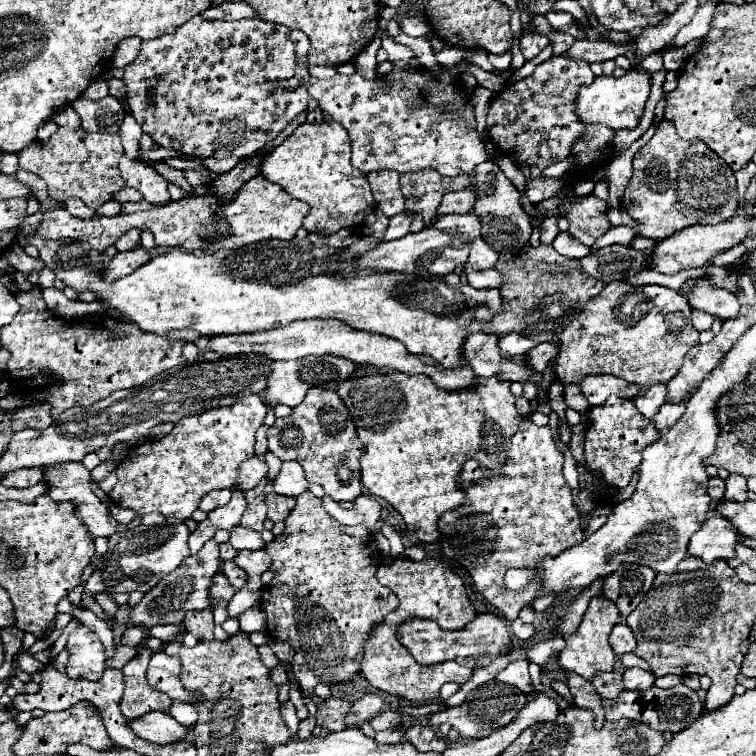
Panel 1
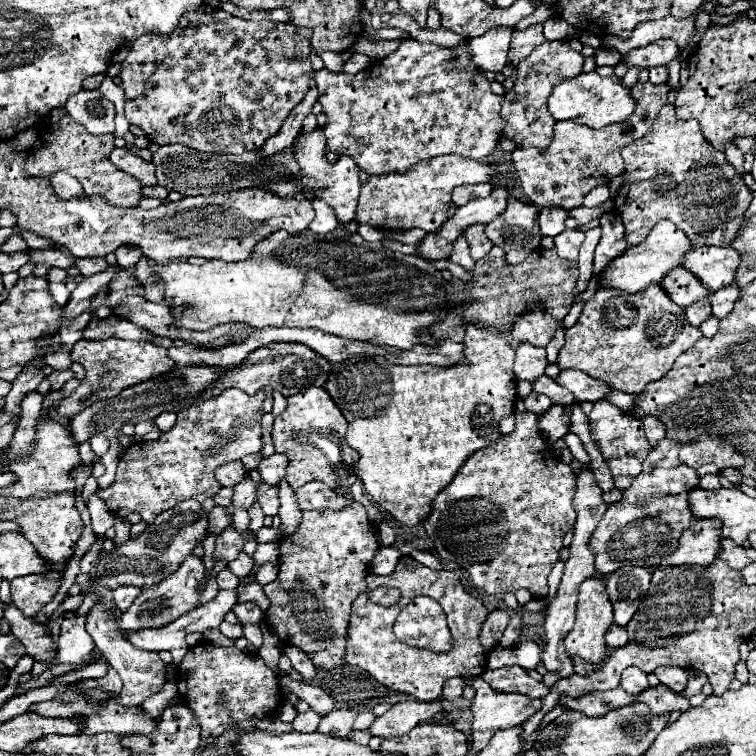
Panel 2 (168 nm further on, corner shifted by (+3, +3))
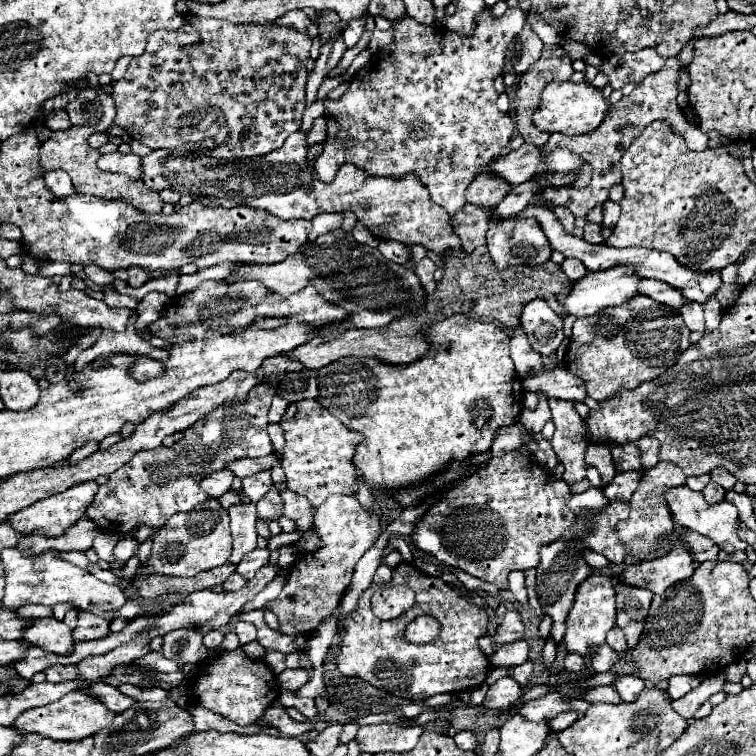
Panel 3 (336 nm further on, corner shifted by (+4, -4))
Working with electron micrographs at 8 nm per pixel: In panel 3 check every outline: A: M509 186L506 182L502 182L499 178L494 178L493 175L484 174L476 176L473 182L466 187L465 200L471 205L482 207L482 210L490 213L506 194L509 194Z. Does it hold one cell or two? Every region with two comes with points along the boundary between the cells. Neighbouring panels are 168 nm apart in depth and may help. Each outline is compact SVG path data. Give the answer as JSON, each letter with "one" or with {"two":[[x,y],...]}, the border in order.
{"A":"one"}

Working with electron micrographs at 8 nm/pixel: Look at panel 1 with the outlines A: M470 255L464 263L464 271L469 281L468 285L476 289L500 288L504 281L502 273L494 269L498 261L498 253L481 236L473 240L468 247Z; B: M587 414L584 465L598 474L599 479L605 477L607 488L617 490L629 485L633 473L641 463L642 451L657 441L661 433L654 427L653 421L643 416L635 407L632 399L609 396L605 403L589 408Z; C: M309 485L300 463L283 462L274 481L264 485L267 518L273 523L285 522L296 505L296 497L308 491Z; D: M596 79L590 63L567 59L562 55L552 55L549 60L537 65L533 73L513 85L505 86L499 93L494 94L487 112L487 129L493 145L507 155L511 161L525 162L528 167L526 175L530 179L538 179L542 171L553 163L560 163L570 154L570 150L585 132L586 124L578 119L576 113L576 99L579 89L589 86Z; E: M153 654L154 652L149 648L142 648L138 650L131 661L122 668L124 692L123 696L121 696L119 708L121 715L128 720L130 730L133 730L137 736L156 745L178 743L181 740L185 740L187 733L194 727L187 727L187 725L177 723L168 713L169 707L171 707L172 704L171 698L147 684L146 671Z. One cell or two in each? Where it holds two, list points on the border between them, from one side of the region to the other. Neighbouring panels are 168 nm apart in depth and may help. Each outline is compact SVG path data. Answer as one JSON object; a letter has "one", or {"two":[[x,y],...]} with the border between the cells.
{"A":{"two":[[468,261],[468,264],[474,270],[493,269]]},"B":"one","C":{"two":[[272,481],[273,488],[279,494],[295,498]]},"D":"one","E":{"two":[[167,712],[153,710],[128,721]]}}

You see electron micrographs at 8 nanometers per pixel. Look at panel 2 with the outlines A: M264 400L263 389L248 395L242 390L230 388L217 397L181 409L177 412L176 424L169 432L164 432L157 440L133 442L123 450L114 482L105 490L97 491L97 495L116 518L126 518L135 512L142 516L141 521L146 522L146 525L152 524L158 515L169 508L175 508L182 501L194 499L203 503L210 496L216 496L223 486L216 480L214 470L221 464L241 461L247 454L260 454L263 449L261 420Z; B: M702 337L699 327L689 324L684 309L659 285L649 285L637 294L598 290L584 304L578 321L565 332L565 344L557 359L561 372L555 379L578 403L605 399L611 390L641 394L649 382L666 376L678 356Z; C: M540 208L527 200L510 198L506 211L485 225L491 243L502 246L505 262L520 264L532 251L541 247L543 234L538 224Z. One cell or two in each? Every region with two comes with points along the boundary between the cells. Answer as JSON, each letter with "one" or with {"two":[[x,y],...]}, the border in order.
{"A":"one","B":{"two":[[561,370],[567,368],[579,369],[599,379],[611,389]]},"C":"one"}

